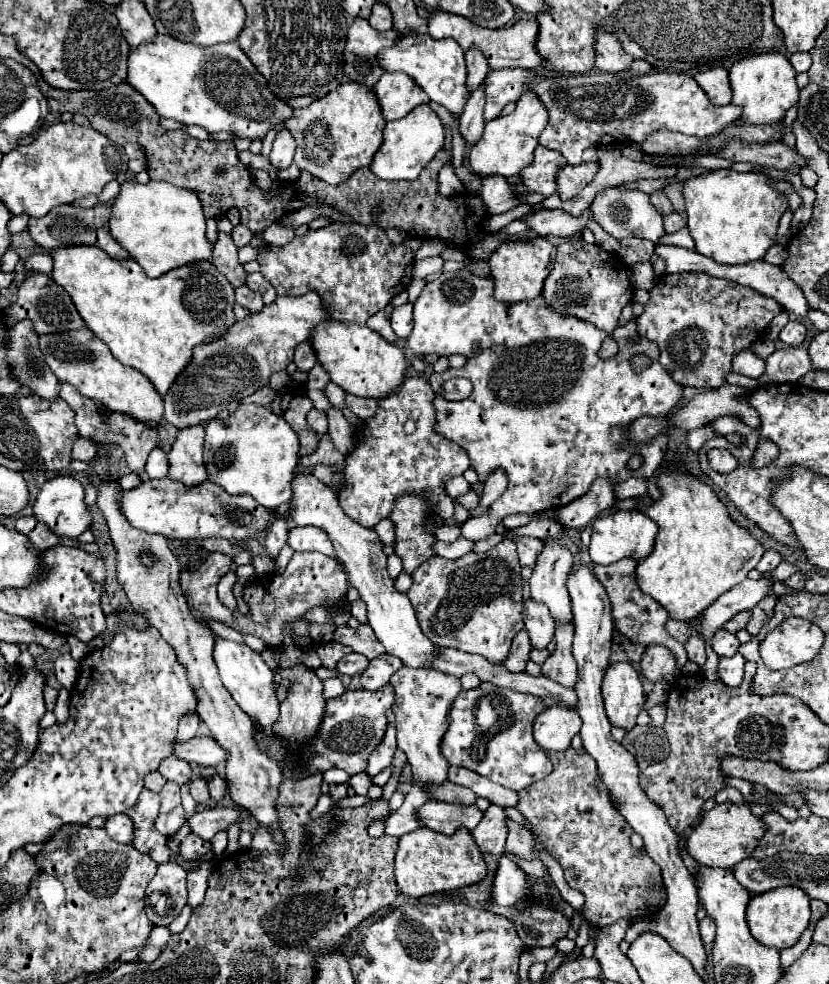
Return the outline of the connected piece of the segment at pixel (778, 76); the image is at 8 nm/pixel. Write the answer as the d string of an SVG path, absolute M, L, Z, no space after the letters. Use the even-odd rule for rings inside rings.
M761 53L747 57L735 63L729 71L731 89L733 89L733 105L743 109L741 121L751 125L773 125L785 119L785 113L797 103L799 87L795 83L795 69L789 59L781 53Z

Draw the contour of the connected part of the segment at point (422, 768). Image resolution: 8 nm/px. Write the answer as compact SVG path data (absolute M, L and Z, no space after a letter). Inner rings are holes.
M401 667L391 675L391 685L395 687L395 709L397 715L397 747L407 755L407 761L413 771L413 789L407 793L405 803L387 817L385 833L401 837L419 827L425 827L419 821L419 807L431 801L427 785L441 785L447 781L449 763L441 753L441 739L449 727L449 711L455 697L461 693L461 681L449 673L435 669L407 669Z

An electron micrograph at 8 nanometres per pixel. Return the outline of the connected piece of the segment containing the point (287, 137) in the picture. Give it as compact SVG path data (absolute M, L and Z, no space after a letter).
M281 129L273 141L273 149L271 149L271 163L277 169L287 169L293 163L293 155L295 155L295 139L291 137L291 133L287 129Z

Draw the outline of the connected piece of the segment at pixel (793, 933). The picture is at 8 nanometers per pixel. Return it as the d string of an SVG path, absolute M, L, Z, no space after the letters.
M777 887L765 891L763 895L755 895L747 905L747 925L751 929L751 935L765 947L785 949L795 945L803 931L807 929L809 919L811 919L809 897L797 887Z

